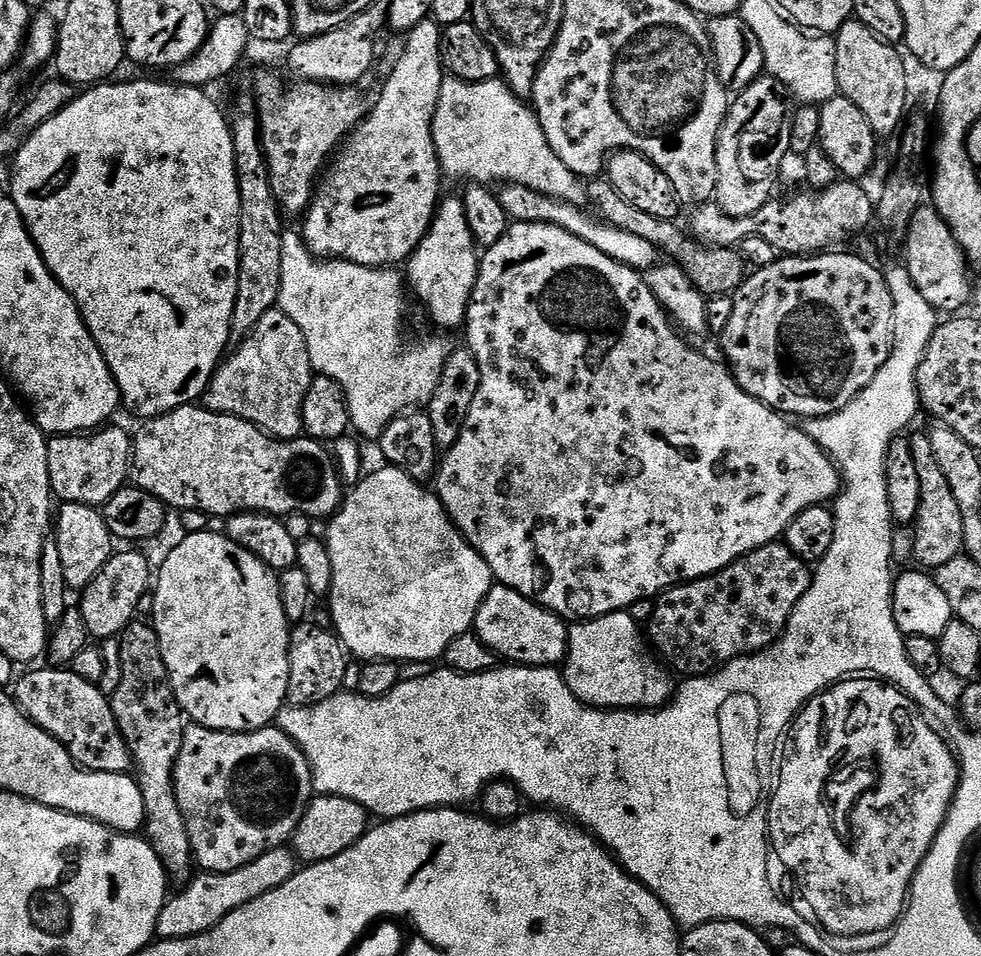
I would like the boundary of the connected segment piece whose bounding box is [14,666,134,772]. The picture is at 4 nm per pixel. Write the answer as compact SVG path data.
M60 666L43 667L25 676L23 673L15 681L14 699L24 715L63 744L81 768L89 772L128 772L134 761L118 730L111 699L97 685L78 678L70 670Z

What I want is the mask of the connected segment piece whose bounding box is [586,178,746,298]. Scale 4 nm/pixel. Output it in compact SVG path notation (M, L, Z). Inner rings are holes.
M592 178L586 184L588 190L588 204L598 213L599 219L604 223L626 230L626 234L634 234L650 242L661 253L669 252L671 263L678 265L685 274L694 282L694 286L705 298L727 296L735 293L746 279L746 261L736 248L710 248L693 238L687 231L678 226L676 220L663 220L654 218L638 210L638 206L626 202L622 194L606 178Z

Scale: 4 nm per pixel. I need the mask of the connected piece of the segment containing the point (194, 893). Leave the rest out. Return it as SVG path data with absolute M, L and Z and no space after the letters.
M291 847L275 848L262 858L254 858L246 866L229 872L205 872L193 875L180 892L165 903L156 923L156 936L162 940L181 940L209 932L234 910L262 898L270 890L282 886L298 870L298 861Z

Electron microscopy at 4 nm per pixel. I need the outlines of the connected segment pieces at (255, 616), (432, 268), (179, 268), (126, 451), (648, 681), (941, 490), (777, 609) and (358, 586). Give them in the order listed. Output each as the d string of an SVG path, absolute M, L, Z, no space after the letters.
M192 532L181 544L176 544L168 552L164 565L159 565L158 575L154 580L154 610L150 617L156 641L160 643L162 658L166 662L166 670L170 674L170 682L174 694L178 698L181 710L191 723L201 724L219 732L253 732L259 728L269 727L275 721L280 709L285 707L290 682L290 654L288 653L288 637L290 621L282 610L280 597L280 581L277 573L268 568L254 554L236 545L228 535L219 532Z
M459 195L441 199L424 241L412 251L406 261L406 284L428 307L432 320L440 328L456 328L465 323L468 303L478 278L480 256L478 245L466 226L464 201Z
M132 80L129 84L112 83L116 82L105 82L81 91L75 100L71 100L58 114L54 114L54 118L47 120L41 128L31 129L29 136L32 137L29 140L27 137L14 154L16 165L12 168L10 195L20 212L20 217L28 227L30 238L36 243L36 249L42 254L48 269L52 271L52 277L72 295L74 302L80 307L80 312L84 315L84 325L90 330L94 342L106 358L106 366L110 366L110 374L120 391L123 407L125 409L128 407L134 415L140 416L139 418L151 418L172 412L176 408L187 408L193 402L199 401L205 390L208 389L212 375L222 363L222 357L225 355L224 347L229 347L230 344L230 322L234 314L234 302L238 298L238 274L240 273L240 195L238 194L238 178L234 166L234 142L232 141L229 117L220 113L219 106L207 96L209 93L203 88L191 88L175 82L163 84L160 80Z
M105 426L87 434L53 436L48 440L46 462L52 495L65 504L102 506L129 483L133 437L124 428Z
M626 610L573 623L568 630L568 655L564 657L562 671L564 681L568 683L572 693L589 708L651 710L665 707L674 695L674 683L672 684L671 680L673 677L666 671L665 665L650 651L642 635L641 625L636 624Z
M920 432L916 435L913 433L909 440L911 442L911 454L914 457L914 468L918 475L918 483L921 484L919 512L916 515L916 523L912 528L915 534L913 559L919 567L926 570L935 570L953 561L956 556L963 553L964 516L958 507L958 502L954 499L950 482L943 475L943 471L939 469L927 433Z
M783 542L767 544L739 556L730 566L704 576L701 580L677 584L675 588L660 593L655 597L656 609L648 619L646 636L651 647L659 653L663 663L673 673L681 672L681 677L684 678L707 676L709 672L723 668L725 664L738 659L739 656L751 656L753 652L771 648L777 638L784 633L790 614L798 606L802 594L806 594L811 585L812 572L809 565L799 560L787 544Z
M383 466L377 472L369 471L367 475L361 479L360 483L355 485L345 495L343 505L335 516L327 521L328 536L326 535L326 543L330 556L330 563L333 566L333 582L332 589L326 596L326 608L332 616L332 628L337 636L340 637L341 644L357 661L367 662L370 660L395 660L397 662L405 662L404 660L437 660L443 657L446 646L450 646L450 642L454 642L454 638L458 638L464 632L469 631L476 623L476 615L478 614L478 606L482 606L482 602L486 598L486 594L494 586L494 577L490 566L486 566L486 562L477 552L468 545L462 533L456 528L456 523L448 517L448 512L444 508L444 504L440 501L440 497L435 491L428 492L421 481L416 480L410 474L406 474L402 470L391 466Z

